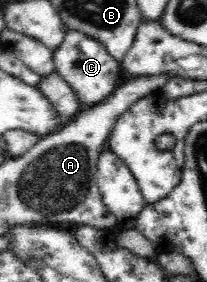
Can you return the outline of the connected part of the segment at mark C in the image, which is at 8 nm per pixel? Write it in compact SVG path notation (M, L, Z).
M68 29L63 42L53 49L53 62L55 73L71 87L79 99L79 105L85 104L87 108L98 105L112 94L122 71L120 62L107 53L101 42L73 29Z

